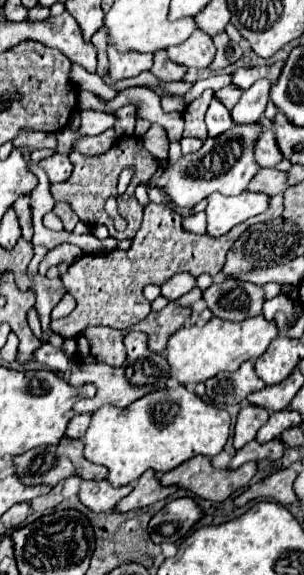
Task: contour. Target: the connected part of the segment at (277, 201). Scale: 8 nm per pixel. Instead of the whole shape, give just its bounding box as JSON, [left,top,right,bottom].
[49,195,283,337]

